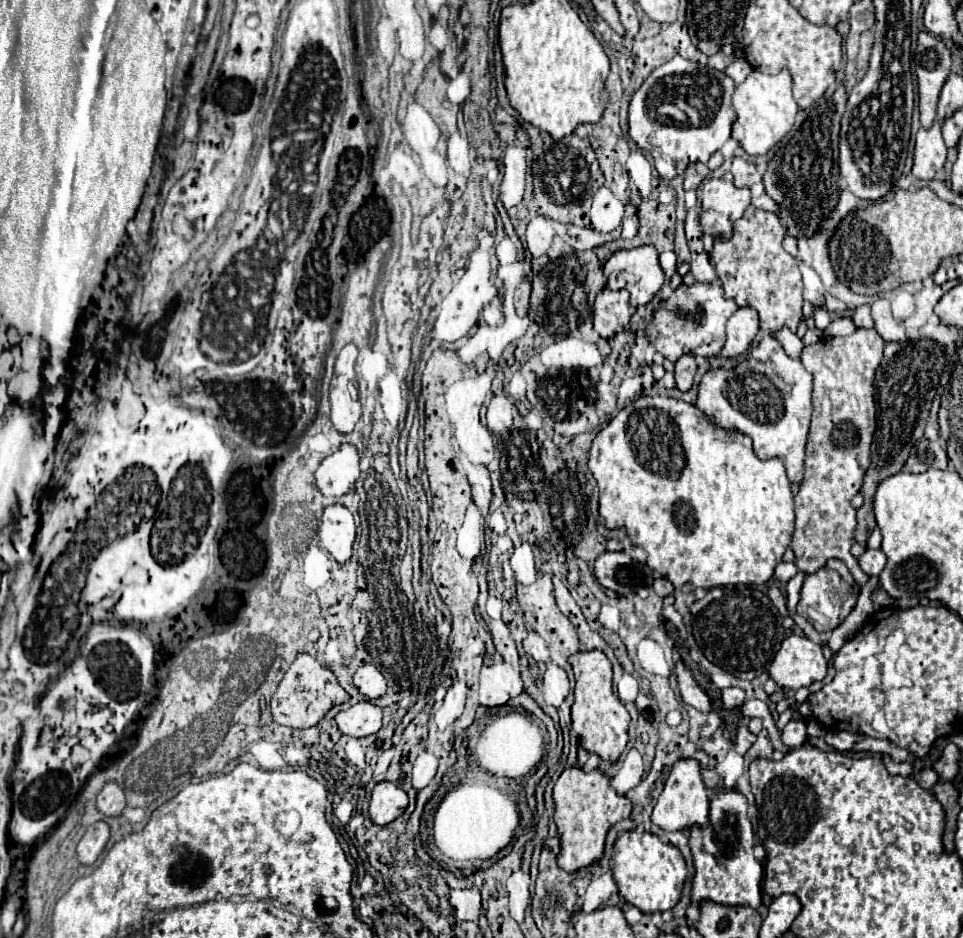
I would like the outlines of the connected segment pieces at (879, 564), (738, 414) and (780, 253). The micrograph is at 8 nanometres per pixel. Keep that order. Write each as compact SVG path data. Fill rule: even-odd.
M864 549L864 553L858 557L858 563L866 575L880 575L886 565L886 555L880 549Z
M764 335L742 367L742 373L728 369L706 371L698 385L696 407L704 411L716 427L748 435L754 441L754 453L758 459L782 459L788 479L800 483L804 471L804 445L812 415L812 375L798 359L788 357L772 335Z
M750 205L734 225L734 237L714 243L712 263L722 281L724 297L734 299L738 307L756 309L764 333L774 333L780 327L796 333L802 319L802 275L794 257L782 247L784 233L776 213Z

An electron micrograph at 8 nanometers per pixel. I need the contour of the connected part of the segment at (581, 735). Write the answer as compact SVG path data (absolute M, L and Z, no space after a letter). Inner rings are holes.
M586 651L570 657L570 665L576 677L574 703L572 703L572 729L580 745L588 753L596 753L608 763L616 763L628 743L630 715L622 701L612 691L612 665L602 651Z

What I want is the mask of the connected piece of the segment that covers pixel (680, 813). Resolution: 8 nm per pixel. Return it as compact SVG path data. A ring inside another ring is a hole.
M680 759L670 777L666 779L664 791L658 797L658 803L654 805L654 811L650 815L652 823L658 825L664 831L684 831L692 825L700 825L704 827L708 823L708 789L702 783L702 775L700 775L700 765L696 759Z

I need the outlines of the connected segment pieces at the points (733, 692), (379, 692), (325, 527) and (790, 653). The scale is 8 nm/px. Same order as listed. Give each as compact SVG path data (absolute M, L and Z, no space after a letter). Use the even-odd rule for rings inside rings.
M728 687L722 691L722 701L724 701L726 709L740 707L744 703L744 691L740 687Z
M372 663L362 665L354 673L354 687L366 699L378 699L378 697L386 695L386 679L384 679L384 675Z
M328 505L318 529L320 545L330 551L338 563L346 563L352 555L352 543L356 537L356 525L352 513L340 505Z
M788 635L780 651L768 669L770 677L788 689L810 687L814 681L822 681L826 677L826 659L822 655L822 647L808 637Z

